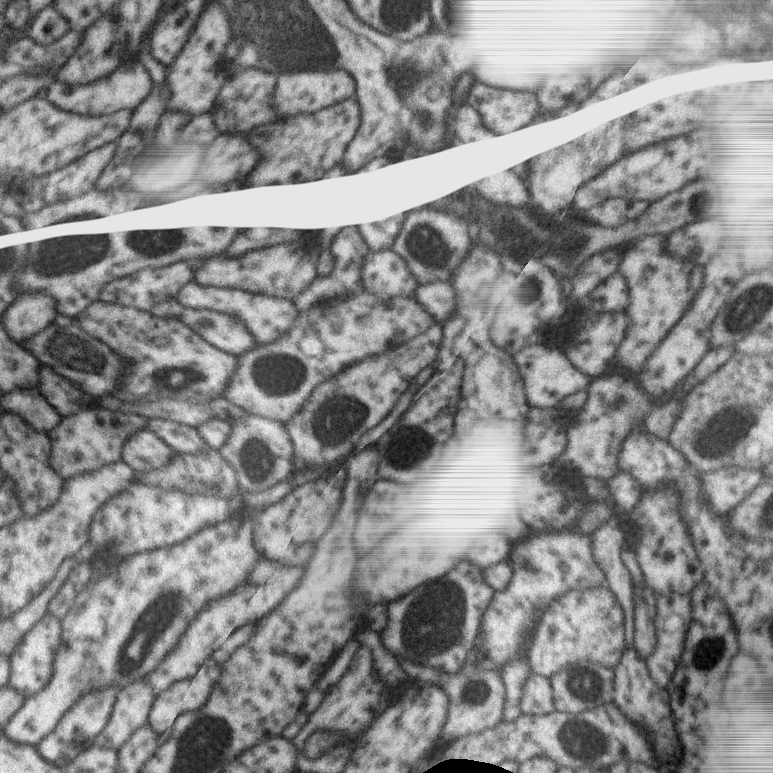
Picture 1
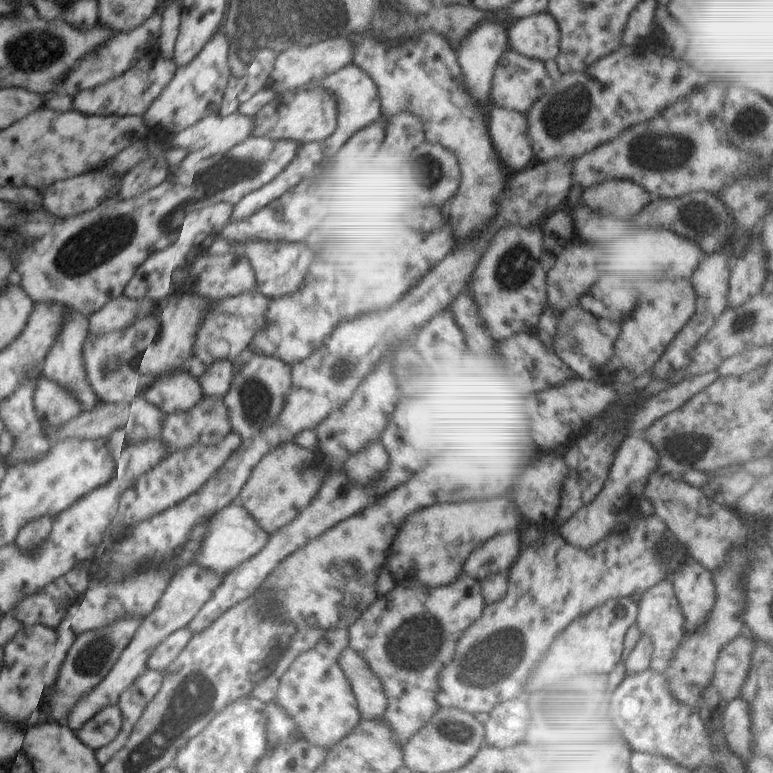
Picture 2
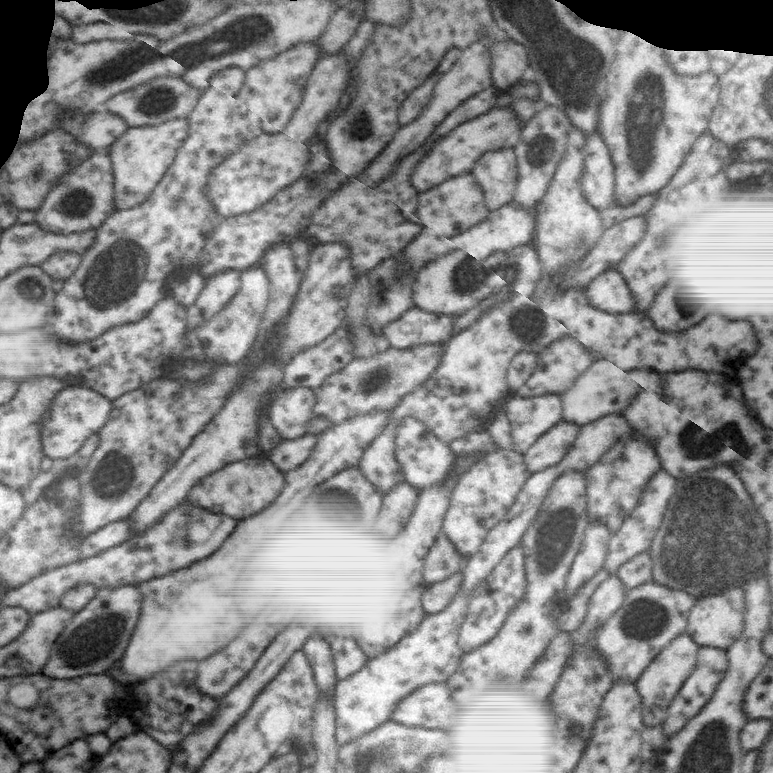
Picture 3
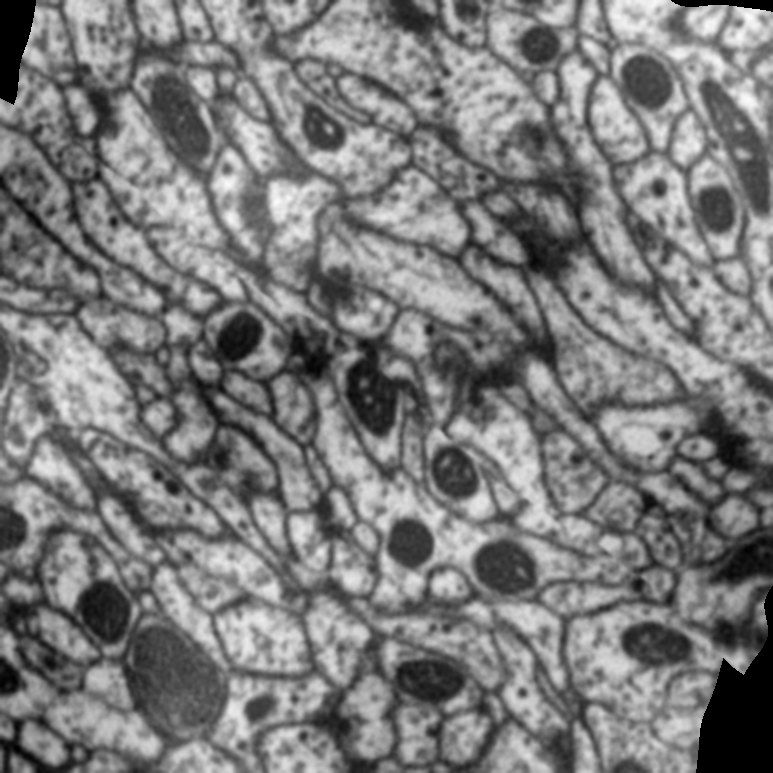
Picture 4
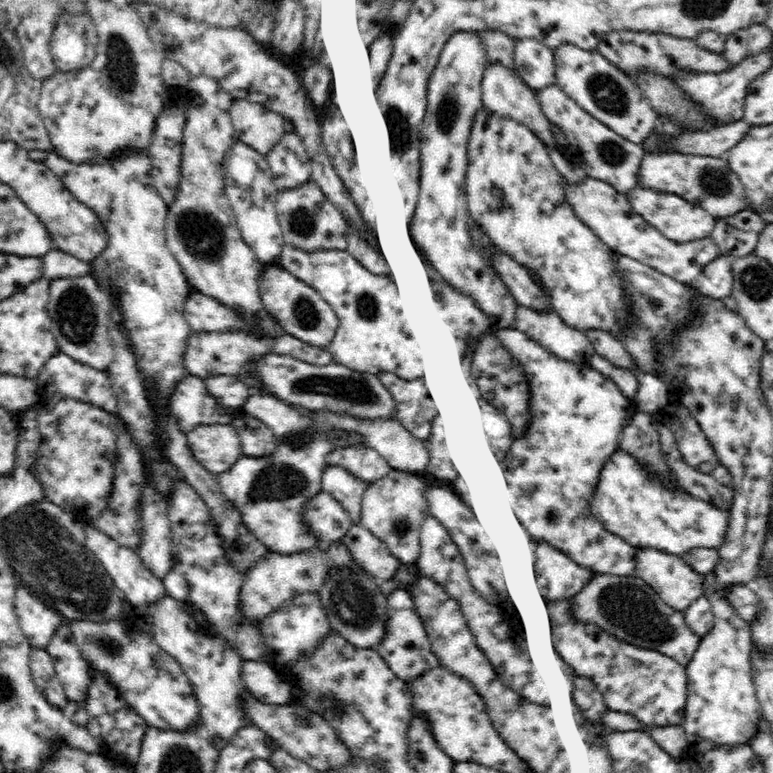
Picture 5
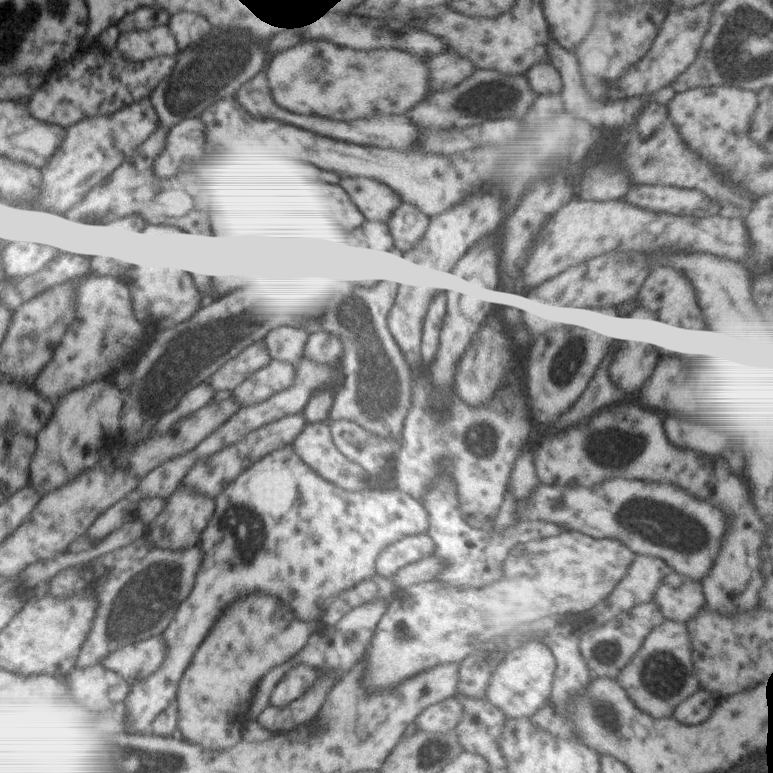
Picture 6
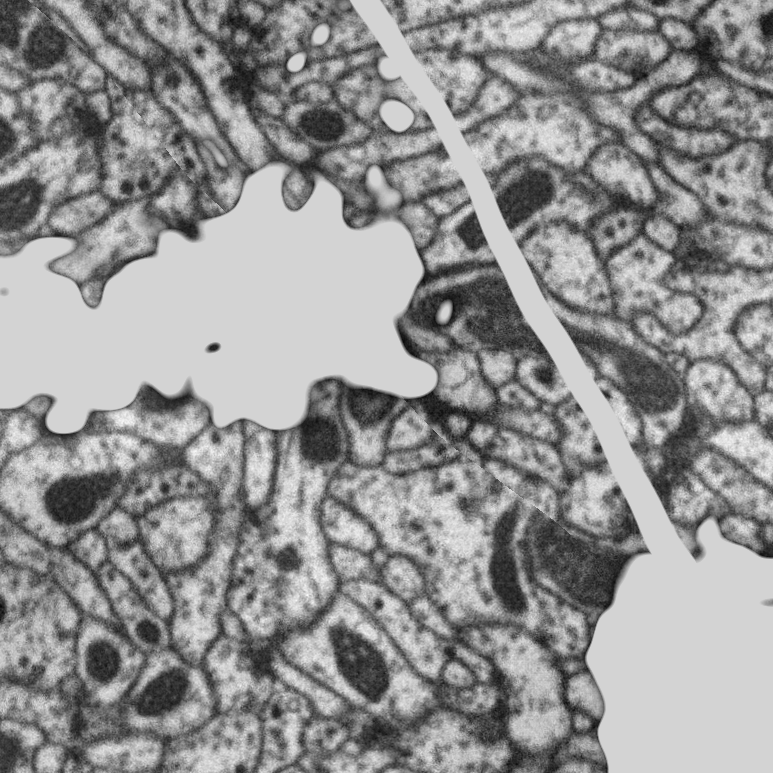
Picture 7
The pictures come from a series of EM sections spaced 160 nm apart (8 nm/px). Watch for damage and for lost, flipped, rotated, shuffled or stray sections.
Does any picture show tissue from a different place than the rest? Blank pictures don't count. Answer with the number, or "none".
none

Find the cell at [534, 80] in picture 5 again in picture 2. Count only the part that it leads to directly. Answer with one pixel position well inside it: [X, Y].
[694, 585]

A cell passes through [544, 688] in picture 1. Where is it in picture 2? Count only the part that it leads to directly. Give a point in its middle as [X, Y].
[508, 725]

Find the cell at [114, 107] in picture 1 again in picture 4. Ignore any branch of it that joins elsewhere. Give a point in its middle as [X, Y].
[64, 635]

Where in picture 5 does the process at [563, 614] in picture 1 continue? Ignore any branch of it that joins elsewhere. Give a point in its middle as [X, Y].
[605, 154]

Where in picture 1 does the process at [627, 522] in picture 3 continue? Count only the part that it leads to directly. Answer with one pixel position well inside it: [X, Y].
[296, 94]

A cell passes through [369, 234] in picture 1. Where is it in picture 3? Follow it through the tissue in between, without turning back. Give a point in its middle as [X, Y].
[608, 384]

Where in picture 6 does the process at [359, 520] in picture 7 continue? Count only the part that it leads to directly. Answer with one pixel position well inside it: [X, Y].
[416, 547]

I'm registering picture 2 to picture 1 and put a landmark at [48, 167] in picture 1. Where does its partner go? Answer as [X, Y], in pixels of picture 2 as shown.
[84, 173]

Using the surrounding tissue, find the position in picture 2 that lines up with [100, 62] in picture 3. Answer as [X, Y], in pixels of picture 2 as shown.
[689, 684]

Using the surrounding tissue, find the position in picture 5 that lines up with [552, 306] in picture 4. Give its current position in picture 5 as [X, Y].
[489, 251]

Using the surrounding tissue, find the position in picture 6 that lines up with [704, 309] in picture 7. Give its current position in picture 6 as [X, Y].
[89, 315]

